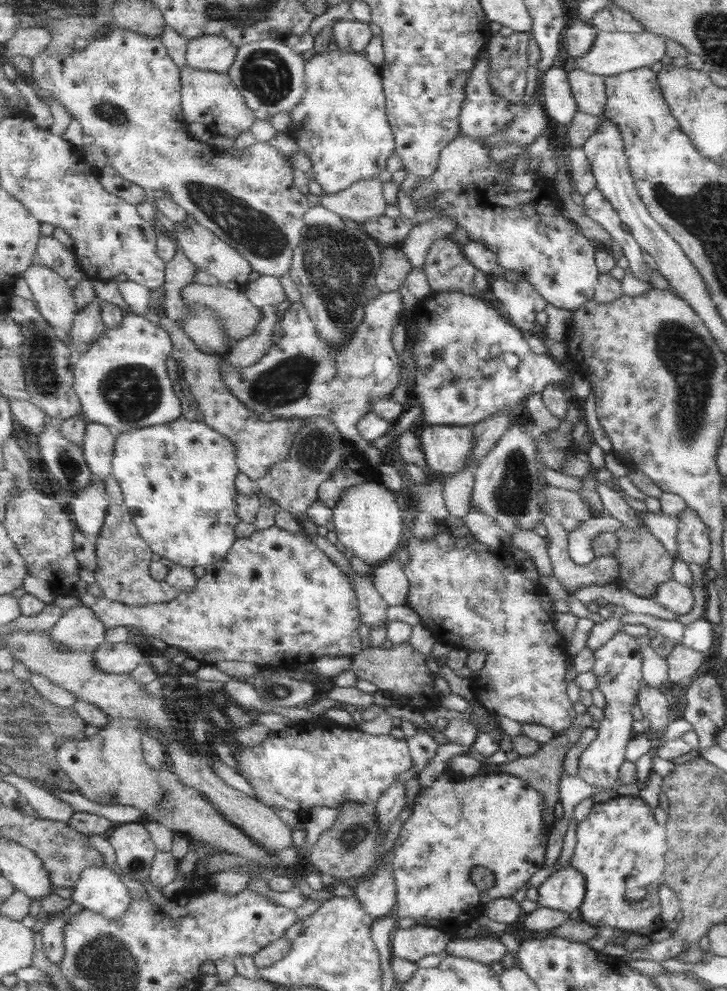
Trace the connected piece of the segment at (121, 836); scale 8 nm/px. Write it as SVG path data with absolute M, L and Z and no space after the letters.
M143 822L116 824L107 838L114 847L116 864L125 874L137 881L150 876L158 846L155 846Z

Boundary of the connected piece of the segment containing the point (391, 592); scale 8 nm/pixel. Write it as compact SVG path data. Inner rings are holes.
M397 555L383 561L373 571L371 577L384 600L391 606L407 605L411 585Z

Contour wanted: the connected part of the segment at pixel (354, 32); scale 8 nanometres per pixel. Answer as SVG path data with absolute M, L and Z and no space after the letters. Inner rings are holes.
M343 18L334 24L335 43L342 49L362 53L370 44L374 33L370 23Z

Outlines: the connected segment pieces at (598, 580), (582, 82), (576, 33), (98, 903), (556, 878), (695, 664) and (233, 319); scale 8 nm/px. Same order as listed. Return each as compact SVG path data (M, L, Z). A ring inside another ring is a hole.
M545 516L541 522L550 537L548 551L554 566L553 576L559 580L568 595L572 595L575 588L582 586L617 582L621 563L615 557L604 555L585 566L577 564L570 557L569 531L552 516Z
M571 66L568 67L568 71L579 111L593 116L602 116L608 101L604 76Z
M577 21L564 32L564 62L575 62L575 58L585 56L598 37L598 29L591 22Z
M107 866L83 871L71 897L81 907L103 913L110 919L121 918L134 900L119 875Z
M572 866L563 867L538 888L537 904L570 914L582 907L587 892L586 876Z
M678 644L667 658L668 673L671 681L684 683L695 677L697 668L703 665L705 654L695 652L694 648Z
M200 283L189 284L182 292L184 301L198 302L218 312L222 326L233 342L246 339L258 331L263 320L261 308L257 308L248 296L239 290L225 286L207 286Z

